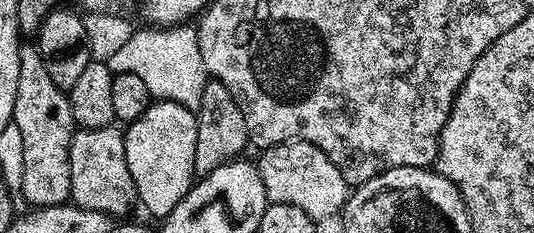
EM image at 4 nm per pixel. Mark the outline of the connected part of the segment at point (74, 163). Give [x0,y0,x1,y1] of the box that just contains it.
[70,124,136,216]

